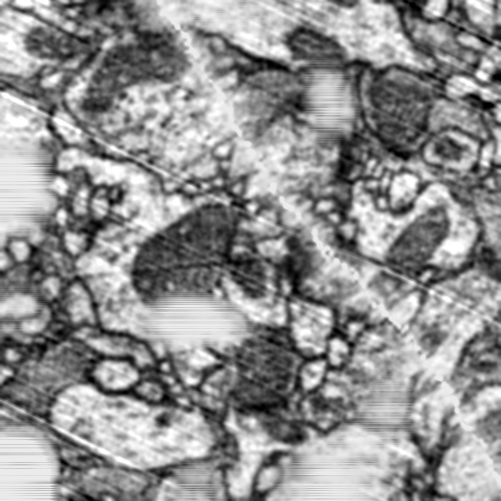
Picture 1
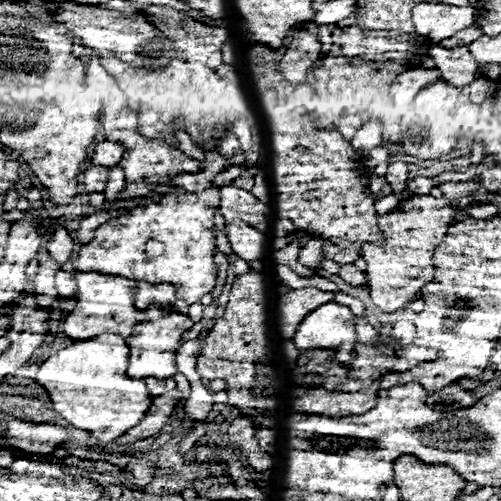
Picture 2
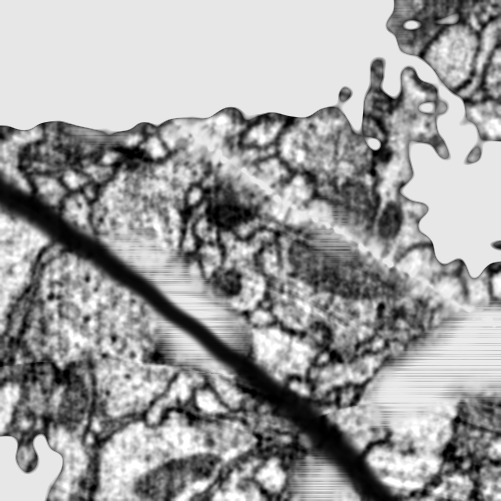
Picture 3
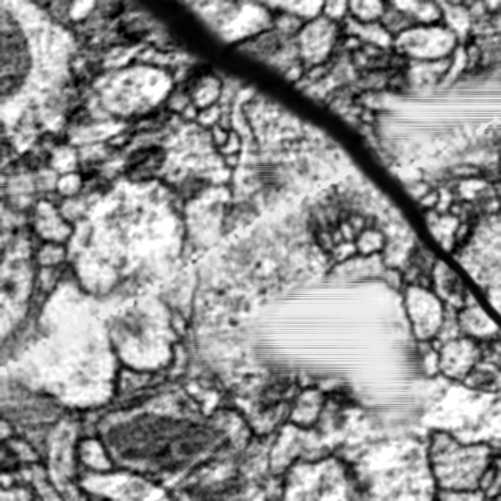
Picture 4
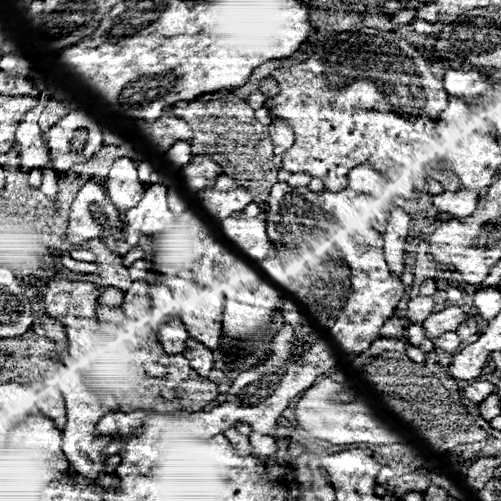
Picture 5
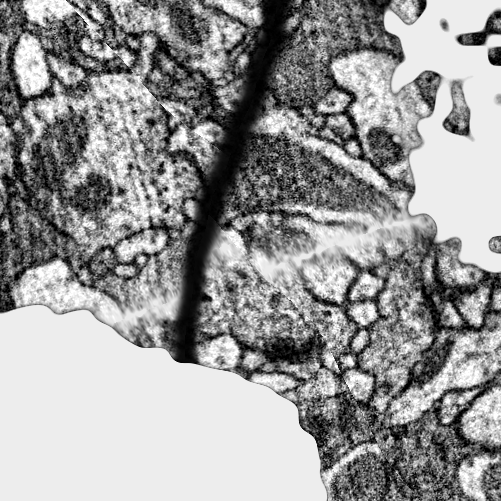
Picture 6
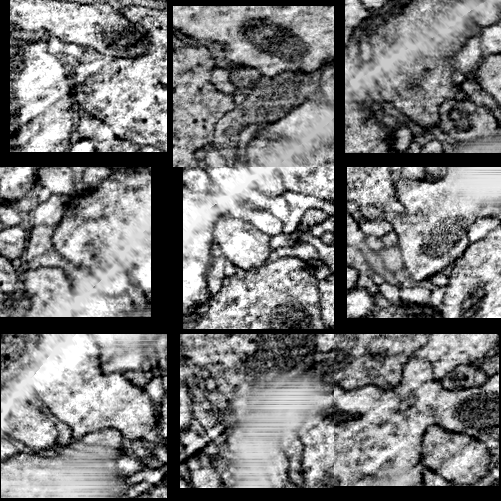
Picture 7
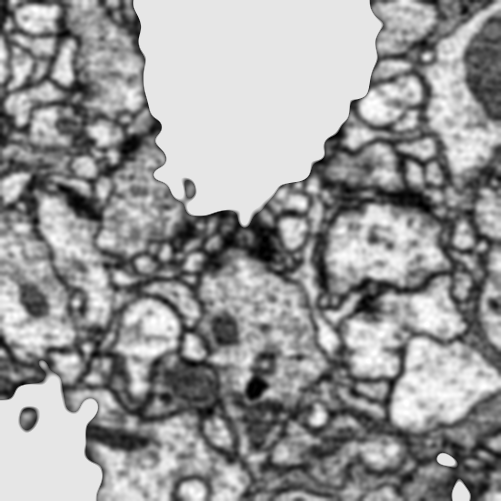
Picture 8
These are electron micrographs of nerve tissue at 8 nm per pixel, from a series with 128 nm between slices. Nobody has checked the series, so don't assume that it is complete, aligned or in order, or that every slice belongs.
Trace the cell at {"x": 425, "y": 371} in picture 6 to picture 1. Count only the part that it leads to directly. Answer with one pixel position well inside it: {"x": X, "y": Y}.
{"x": 460, "y": 309}

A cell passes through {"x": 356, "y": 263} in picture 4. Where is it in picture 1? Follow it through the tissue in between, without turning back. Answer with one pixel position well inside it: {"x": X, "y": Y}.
{"x": 311, "y": 325}

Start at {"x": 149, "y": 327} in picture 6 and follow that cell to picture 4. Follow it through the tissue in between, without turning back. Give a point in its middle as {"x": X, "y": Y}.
{"x": 319, "y": 36}

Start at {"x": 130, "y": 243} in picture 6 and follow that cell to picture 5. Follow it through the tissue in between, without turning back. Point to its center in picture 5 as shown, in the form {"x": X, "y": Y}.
{"x": 281, "y": 135}

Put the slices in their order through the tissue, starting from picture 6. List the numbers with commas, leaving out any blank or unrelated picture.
6, 5, 1, 3, 7, 2, 8, 4

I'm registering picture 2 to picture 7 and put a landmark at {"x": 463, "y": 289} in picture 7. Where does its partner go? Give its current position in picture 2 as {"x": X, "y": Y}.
{"x": 438, "y": 314}

